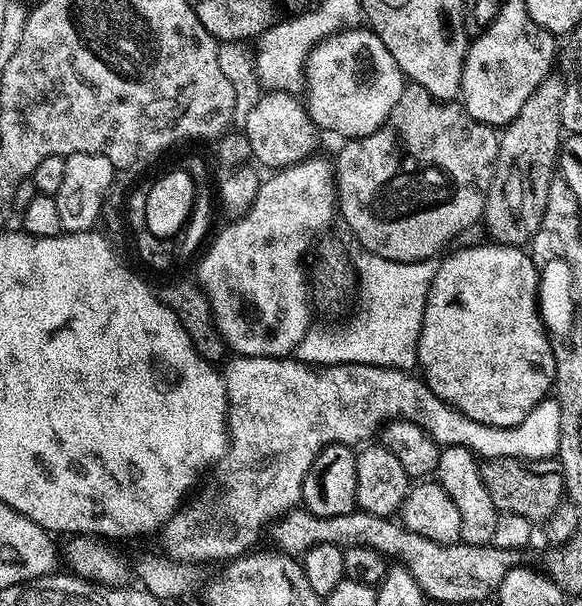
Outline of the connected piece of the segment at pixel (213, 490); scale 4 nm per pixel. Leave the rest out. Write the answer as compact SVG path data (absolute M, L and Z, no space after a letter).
M232 355L223 362L222 376L224 378L224 386L226 387L226 399L228 400L227 448L224 450L224 454L220 456L220 460L216 462L214 468L211 470L211 473L213 472L212 478L210 478L208 482L205 480L203 484L201 484L199 488L185 500L184 504L176 510L175 515L166 522L164 528L159 530L158 533L158 538L160 537L161 543L164 544L164 546L162 546L163 552L167 554L167 556L174 558L175 561L190 561L193 563L220 561L219 563L227 563L235 558L243 557L245 553L249 552L249 550L255 546L252 544L259 539L260 532L262 532L268 524L269 528L273 522L283 517L284 514L291 513L293 509L301 504L300 496L302 495L302 483L306 479L306 475L310 471L314 459L326 448L326 446L359 446L361 443L367 442L369 438L371 438L368 437L371 433L372 436L379 434L381 428L387 425L389 421L403 419L410 423L418 423L418 427L422 427L429 433L441 447L446 445L466 447L480 459L487 459L490 457L518 457L525 461L542 461L555 458L558 454L562 415L558 411L558 403L554 399L540 401L530 411L530 415L526 415L526 419L522 419L522 423L511 425L510 427L498 427L497 425L478 423L474 419L462 415L456 409L452 409L442 399L438 399L438 395L434 395L434 391L430 391L419 376L413 375L411 372L403 369L387 369L381 365L322 365L317 367L295 359L281 359L278 357L241 357L239 355Z

